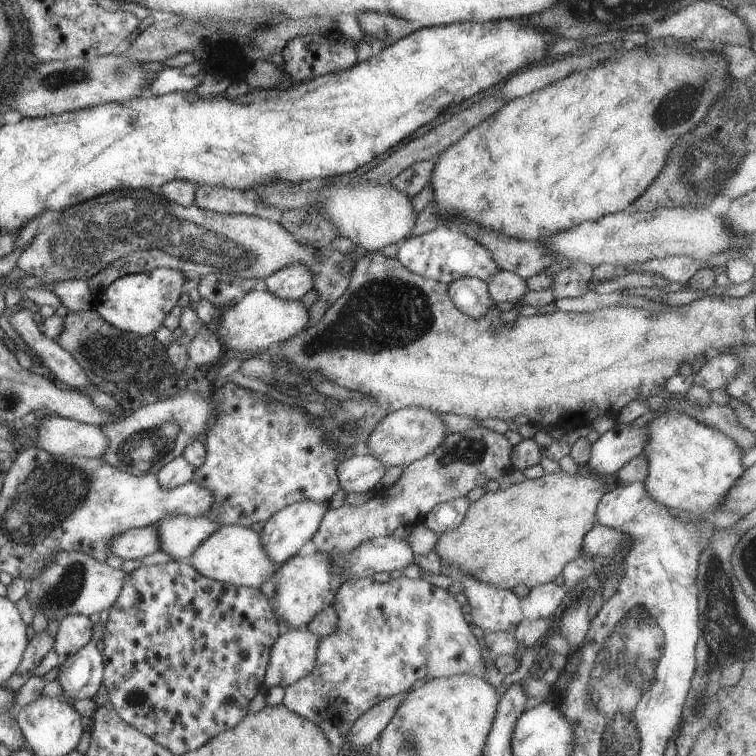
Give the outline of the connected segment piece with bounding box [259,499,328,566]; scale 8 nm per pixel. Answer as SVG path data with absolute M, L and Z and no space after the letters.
M305 499L303 502L289 504L269 516L267 521L263 523L263 528L259 534L264 553L267 553L270 561L274 565L281 566L289 558L297 554L301 546L315 535L321 518L323 518L327 510L327 502L313 502Z

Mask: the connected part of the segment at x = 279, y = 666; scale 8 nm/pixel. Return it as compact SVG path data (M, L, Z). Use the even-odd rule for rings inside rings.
M303 627L281 631L280 636L273 642L269 652L269 661L263 680L266 689L268 690L274 686L285 688L309 675L316 666L320 638Z

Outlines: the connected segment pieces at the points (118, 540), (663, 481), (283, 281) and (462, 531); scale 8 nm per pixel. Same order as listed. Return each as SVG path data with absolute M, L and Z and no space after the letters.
M153 525L127 530L110 541L110 555L122 561L141 559L156 552L160 546L158 529Z
M661 407L653 413L655 418L645 424L648 442L641 450L647 465L643 480L647 496L665 508L681 512L717 511L729 488L743 474L741 448L729 436L681 412Z
M292 263L261 280L270 294L279 299L300 300L312 289L312 275L306 265Z
M559 471L545 474L540 478L535 478L535 480L523 480L523 482L519 482L519 484L509 486L509 488L503 488L503 490L498 489L495 490L495 492L484 493L481 498L477 498L475 502L470 502L469 509L465 512L465 517L457 528L439 534L439 538L433 550L435 550L441 561L453 563L458 566L458 569L470 577L502 587L503 589L512 589L517 584L523 584L531 589L536 585L552 582L555 577L562 572L563 567L567 563L573 561L581 554L581 547L583 547L584 544L583 538L585 537L585 534L597 524L595 519L597 502L599 502L601 496L607 492L611 485L611 480L598 477L597 475L591 476L591 474L587 474L587 472L583 474L583 472L575 471L570 475L569 473Z

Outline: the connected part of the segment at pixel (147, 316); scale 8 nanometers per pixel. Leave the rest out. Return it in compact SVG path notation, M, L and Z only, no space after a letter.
M157 268L145 273L124 275L113 280L103 292L94 296L92 309L109 326L133 335L154 335L162 321L182 294L181 286L187 280L180 271Z

